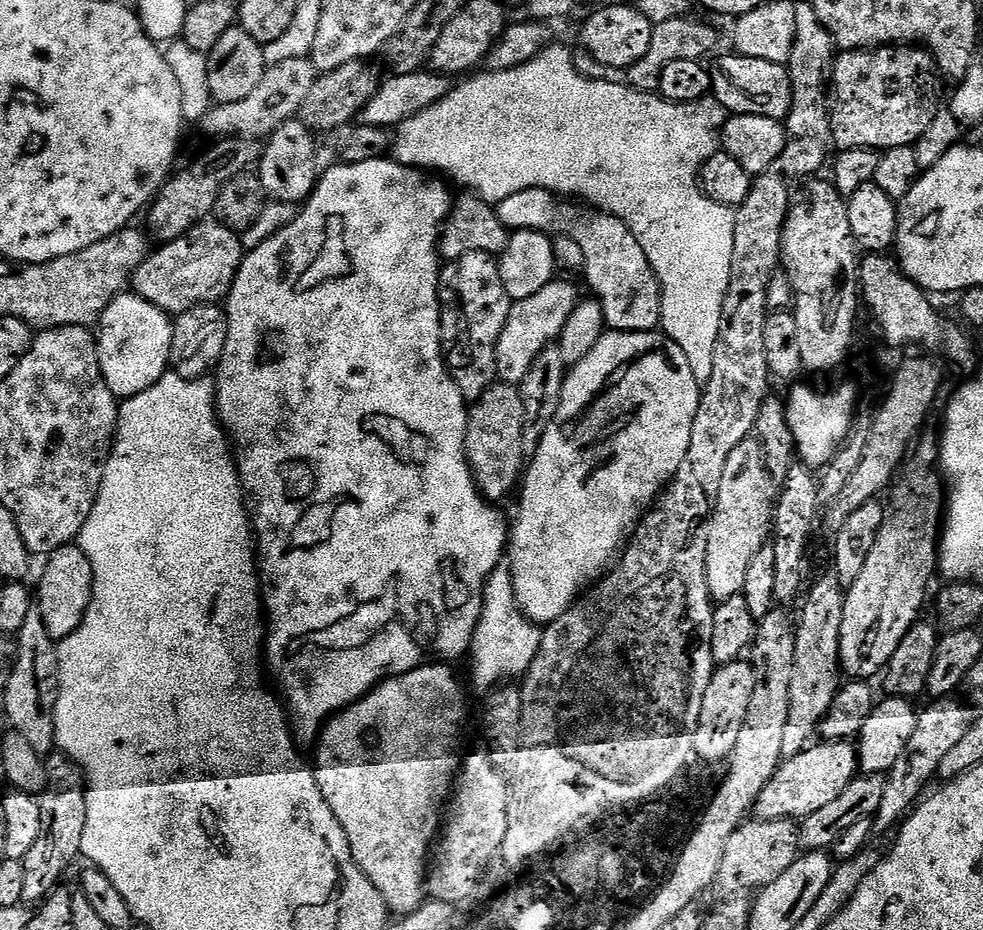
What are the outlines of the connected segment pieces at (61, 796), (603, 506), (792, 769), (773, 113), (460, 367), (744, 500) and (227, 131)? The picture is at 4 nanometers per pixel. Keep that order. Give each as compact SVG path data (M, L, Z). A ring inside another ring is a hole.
M56 750L45 759L44 769L48 787L39 797L42 814L42 830L38 842L34 842L30 854L23 860L26 878L22 890L22 901L25 905L36 906L45 900L61 883L64 871L75 860L81 859L80 847L82 834L86 830L86 798L88 793L84 783L84 774L74 761Z
M605 331L604 337L582 358L582 362L571 365L567 369L562 386L562 398L558 402L558 410L550 426L546 426L546 434L542 434L542 442L531 453L526 464L526 471L519 485L520 509L516 512L516 524L510 528L510 547L506 556L512 570L512 585L516 595L516 605L520 607L525 619L537 626L547 626L562 615L569 606L583 593L592 587L613 567L614 561L621 555L627 541L631 540L636 525L644 518L644 513L656 503L658 497L674 478L678 466L682 466L682 458L686 458L686 450L690 450L690 430L694 426L694 414L698 414L702 386L694 378L694 370L690 370L690 362L686 362L686 354L682 354L682 346L678 346L663 331L651 332L617 332Z
M846 740L816 742L799 755L781 763L780 769L766 782L766 790L758 798L754 809L757 821L790 820L799 822L817 810L835 802L858 776L858 748Z
M739 54L724 56L710 72L710 92L717 104L721 104L725 113L741 116L742 114L758 114L762 118L774 118L787 121L788 111L792 105L792 79L788 77L785 65L774 62L762 62L762 58L746 58Z
M475 252L474 254L466 254L462 258L445 263L440 269L440 350L444 353L444 367L449 376L458 386L458 390L464 395L465 401L475 402L487 388L491 388L496 380L496 347L498 346L498 338L502 334L502 326L506 326L506 318L510 314L514 301L506 294L506 286L502 286L502 274L497 257L486 254L485 252Z
M749 438L734 446L726 470L722 470L722 486L718 486L706 542L705 582L713 601L721 602L743 593L750 562L769 543L772 535L772 513L777 495L778 488L766 470L766 458L759 440Z
M300 59L286 62L278 62L277 65L269 67L265 71L262 82L258 82L258 86L246 98L242 98L242 102L230 102L229 104L216 104L208 109L205 114L202 127L208 136L241 136L244 140L260 140L277 132L287 120L293 119L299 113L302 102L306 102L306 94L310 94L310 90L315 86L318 79L318 73L312 66L311 59Z

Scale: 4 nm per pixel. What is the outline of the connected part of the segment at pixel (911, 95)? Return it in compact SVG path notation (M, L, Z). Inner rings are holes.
M919 46L841 51L834 61L830 84L833 145L840 150L915 145L942 111L936 80L938 69L932 53Z

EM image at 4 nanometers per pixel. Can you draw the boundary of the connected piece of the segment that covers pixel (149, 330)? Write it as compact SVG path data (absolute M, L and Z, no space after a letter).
M132 290L121 292L110 306L106 306L95 333L96 353L106 386L110 386L121 401L150 390L150 386L157 384L169 371L173 323L173 317Z

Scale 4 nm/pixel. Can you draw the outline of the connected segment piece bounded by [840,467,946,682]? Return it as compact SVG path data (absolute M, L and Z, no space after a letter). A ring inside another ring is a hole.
M909 467L907 469L907 471L905 471L903 473L903 476L905 475L904 480L903 480L903 476L902 476L902 478L897 479L895 481L894 487L891 489L891 492L890 492L890 497L892 496L892 501L889 502L888 508L887 508L887 504L886 504L886 511L884 512L884 521L880 524L878 531L875 533L876 541L874 542L874 550L870 550L870 558L866 558L866 566L862 566L862 574L858 574L858 578L847 589L847 592L846 592L846 595L844 598L844 613L842 614L842 634L840 635L840 667L841 667L841 669L843 669L843 671L845 673L847 673L847 675L849 672L849 674L852 675L849 677L851 677L851 679L856 682L871 681L873 679L871 676L876 676L879 674L879 672L881 675L881 673L883 673L885 671L885 669L887 669L888 663L890 663L892 661L892 659L894 658L894 654L898 650L898 646L902 642L902 638L906 638L906 634L912 628L912 625L917 623L917 621L919 621L921 619L920 611L923 610L924 599L926 599L928 596L928 583L931 582L932 575L935 577L938 572L938 549L940 547L940 537L942 535L942 521L946 515L946 484L945 484L945 481L942 479L941 473L939 471L937 471L937 469L935 467L933 467L934 469L932 469L932 468L912 468L912 469L910 469L910 468L911 467Z

